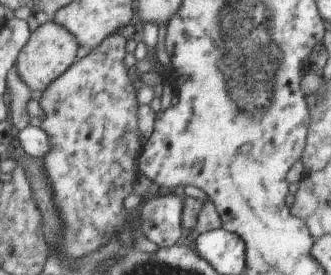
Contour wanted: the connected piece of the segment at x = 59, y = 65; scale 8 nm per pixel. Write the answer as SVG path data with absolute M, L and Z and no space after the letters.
M47 21L31 33L29 42L21 49L16 60L17 72L32 91L43 92L75 62L77 50L77 40L72 31L60 23Z

